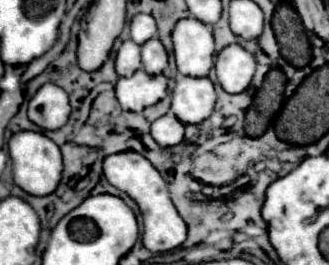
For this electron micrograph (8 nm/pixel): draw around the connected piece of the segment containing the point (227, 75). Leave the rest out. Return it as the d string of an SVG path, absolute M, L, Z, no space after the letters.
M239 43L227 45L217 55L217 81L227 93L241 93L249 87L255 73L255 57Z

